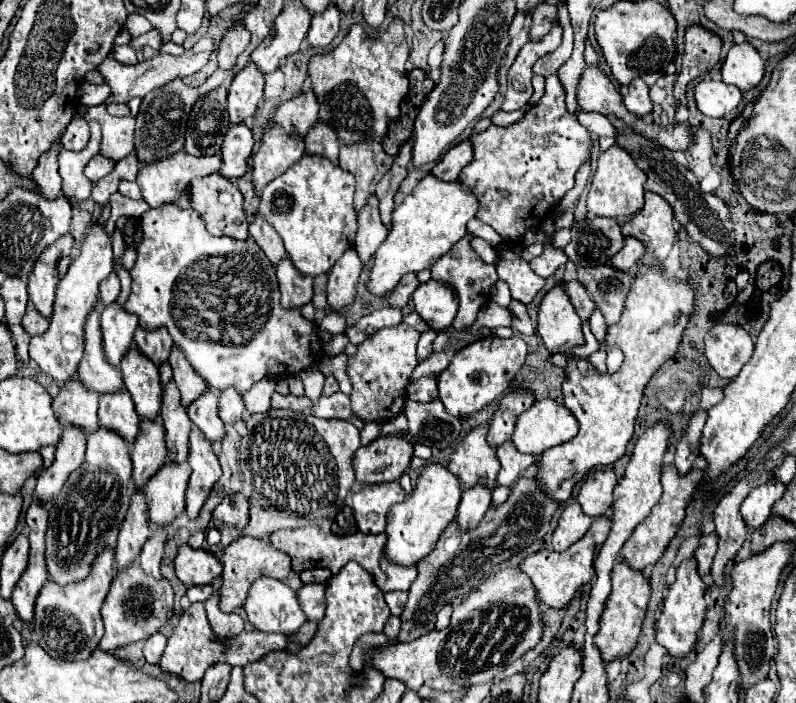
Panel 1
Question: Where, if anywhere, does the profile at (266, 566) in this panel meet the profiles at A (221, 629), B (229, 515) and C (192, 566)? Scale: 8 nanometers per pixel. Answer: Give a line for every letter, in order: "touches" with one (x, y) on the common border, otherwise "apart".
A: touches (222, 609)
B: touches (231, 543)
C: touches (221, 564)

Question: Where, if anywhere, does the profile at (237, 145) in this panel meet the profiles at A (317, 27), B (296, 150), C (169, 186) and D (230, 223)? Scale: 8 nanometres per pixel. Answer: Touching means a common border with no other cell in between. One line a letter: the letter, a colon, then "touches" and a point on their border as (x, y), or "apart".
A: apart
B: touches (250, 158)
C: touches (221, 162)
D: touches (227, 178)

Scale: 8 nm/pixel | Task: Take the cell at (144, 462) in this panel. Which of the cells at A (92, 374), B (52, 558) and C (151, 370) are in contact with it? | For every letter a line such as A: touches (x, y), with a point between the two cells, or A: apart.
A: apart
B: touches (131, 470)
C: touches (150, 420)

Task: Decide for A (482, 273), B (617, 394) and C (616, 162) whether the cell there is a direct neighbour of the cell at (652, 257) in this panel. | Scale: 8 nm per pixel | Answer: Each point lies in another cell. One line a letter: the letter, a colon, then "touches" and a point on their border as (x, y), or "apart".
A: apart
B: touches (651, 266)
C: touches (639, 210)

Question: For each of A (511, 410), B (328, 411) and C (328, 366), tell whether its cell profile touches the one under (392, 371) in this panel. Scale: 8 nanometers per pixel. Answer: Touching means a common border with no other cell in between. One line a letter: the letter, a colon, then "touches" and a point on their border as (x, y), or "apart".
A: apart
B: touches (351, 406)
C: touches (349, 376)

